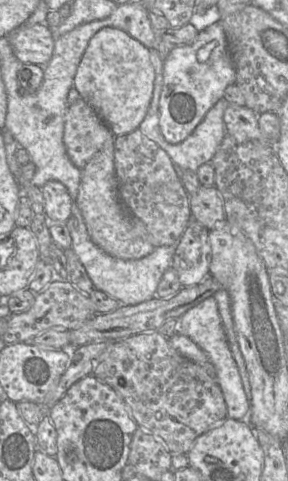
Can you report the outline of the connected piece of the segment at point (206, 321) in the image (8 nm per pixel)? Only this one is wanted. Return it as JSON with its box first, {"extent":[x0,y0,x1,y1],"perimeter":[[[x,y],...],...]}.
{"extent":[177,296,250,420],"perimeter":[[[210,296],[196,306],[187,310],[179,319],[177,333],[189,337],[208,356],[216,370],[216,382],[218,383],[227,407],[227,417],[235,420],[247,420],[250,412],[250,402],[243,389],[241,377],[236,362],[231,353],[225,332],[223,330],[221,317],[217,302]]]}

